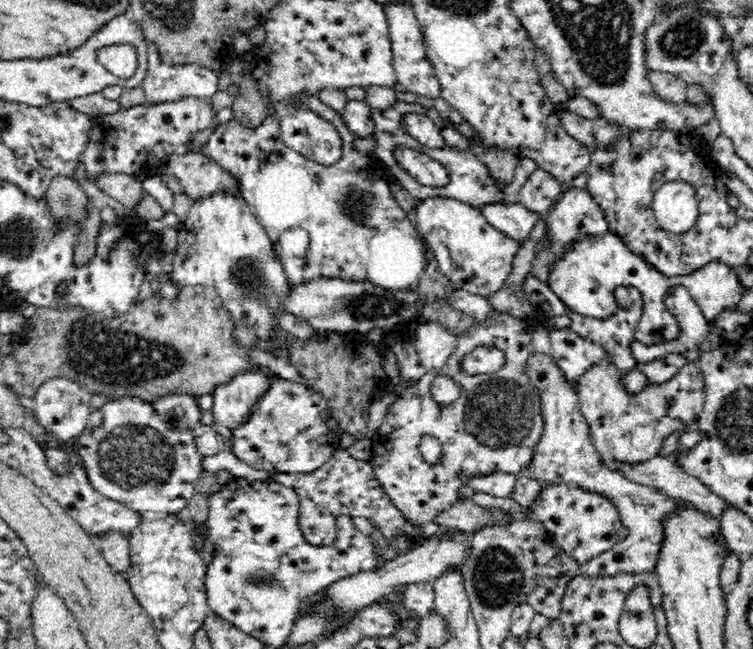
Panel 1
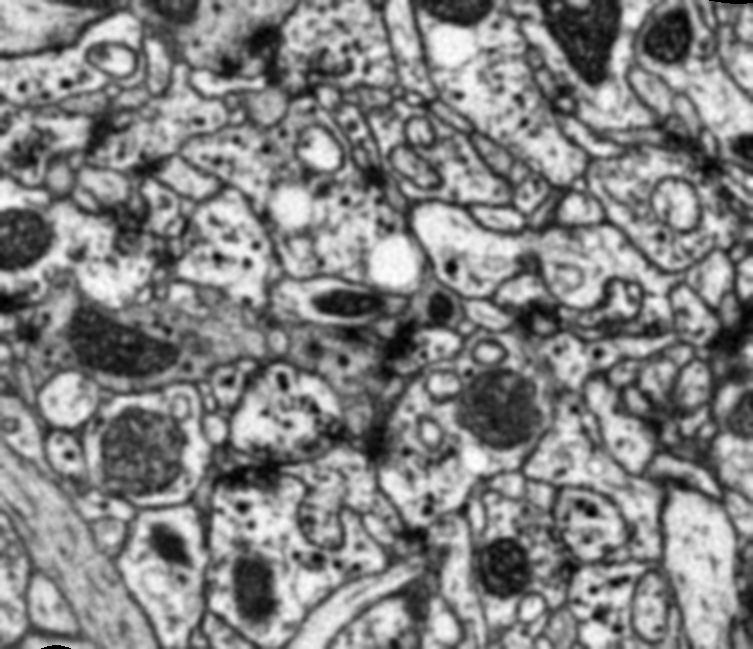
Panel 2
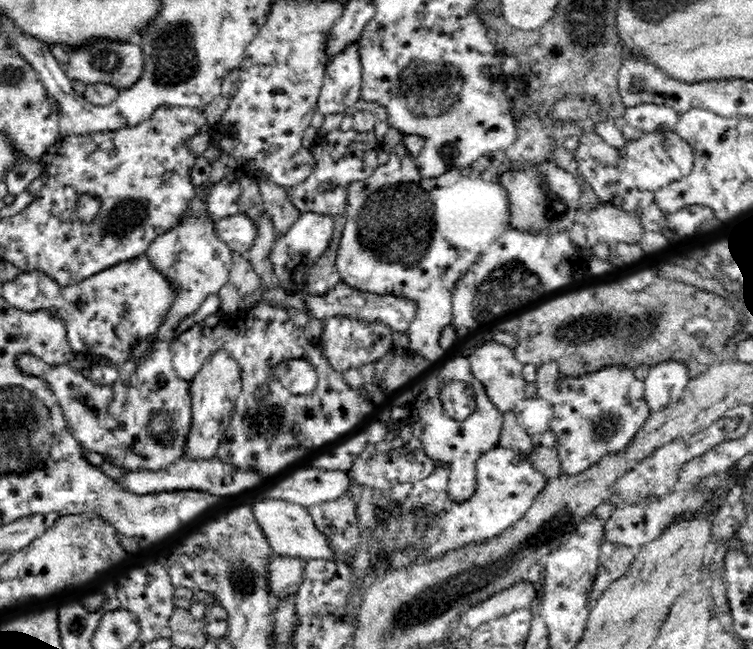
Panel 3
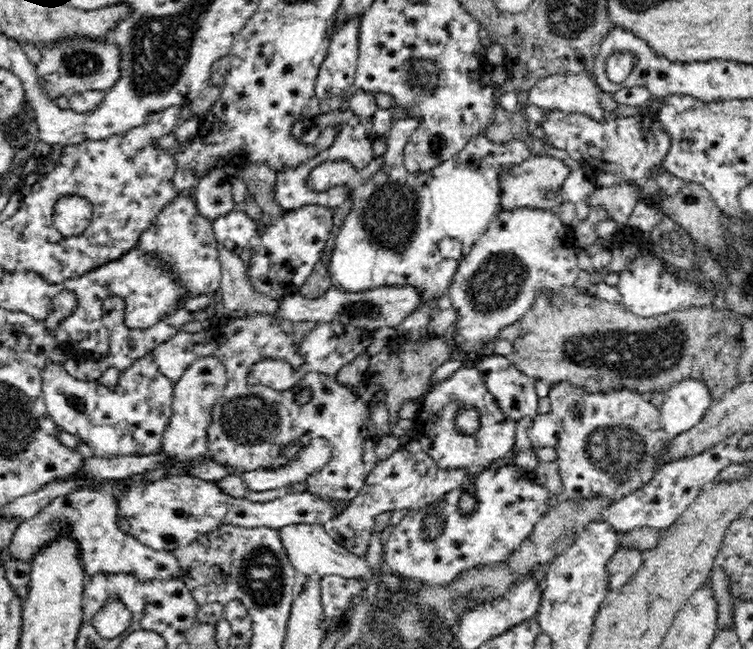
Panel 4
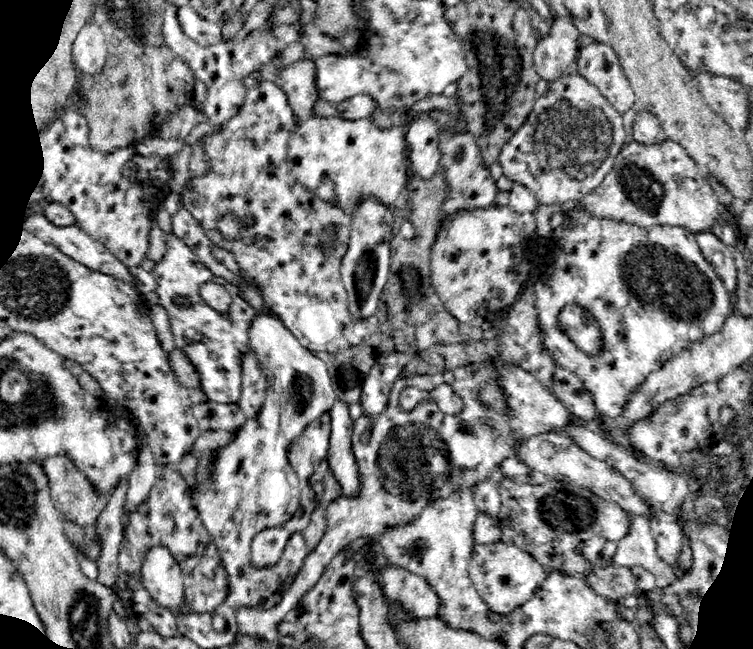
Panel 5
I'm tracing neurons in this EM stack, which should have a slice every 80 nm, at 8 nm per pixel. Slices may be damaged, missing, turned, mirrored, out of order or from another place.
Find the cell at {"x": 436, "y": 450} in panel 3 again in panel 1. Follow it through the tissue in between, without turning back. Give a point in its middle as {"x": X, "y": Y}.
{"x": 292, "y": 436}

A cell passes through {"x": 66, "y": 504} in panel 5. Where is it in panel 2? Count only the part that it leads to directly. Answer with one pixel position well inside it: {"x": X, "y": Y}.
{"x": 651, "y": 88}

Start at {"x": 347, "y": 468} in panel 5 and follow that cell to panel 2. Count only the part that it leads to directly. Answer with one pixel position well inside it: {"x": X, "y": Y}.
{"x": 484, "y": 312}

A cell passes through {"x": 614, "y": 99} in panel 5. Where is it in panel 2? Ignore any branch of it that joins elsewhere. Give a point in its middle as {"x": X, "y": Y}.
{"x": 66, "y": 453}

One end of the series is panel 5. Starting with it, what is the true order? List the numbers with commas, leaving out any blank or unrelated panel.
5, 2, 1, 4, 3

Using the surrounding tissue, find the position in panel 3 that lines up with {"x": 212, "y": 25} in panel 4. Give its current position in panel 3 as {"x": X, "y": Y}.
{"x": 220, "y": 31}

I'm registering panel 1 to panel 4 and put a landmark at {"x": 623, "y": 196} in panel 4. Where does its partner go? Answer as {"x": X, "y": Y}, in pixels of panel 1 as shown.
{"x": 129, "y": 195}

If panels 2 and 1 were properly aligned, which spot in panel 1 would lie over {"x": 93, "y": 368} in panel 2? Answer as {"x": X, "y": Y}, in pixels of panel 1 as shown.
{"x": 86, "y": 375}

